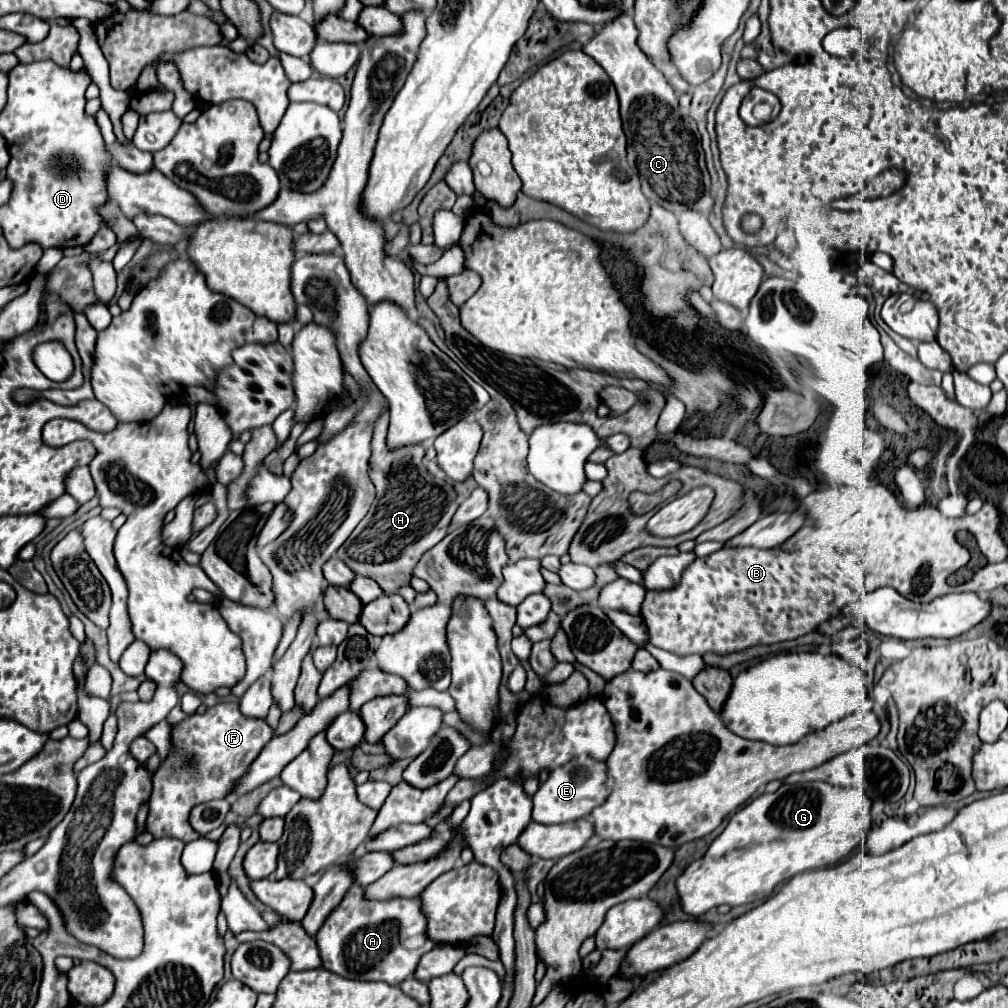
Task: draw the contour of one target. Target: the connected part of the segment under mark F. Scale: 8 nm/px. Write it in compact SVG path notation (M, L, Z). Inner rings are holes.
M218 703L204 715L196 713L174 725L174 745L178 755L170 757L166 765L158 767L154 773L154 791L150 797L146 831L154 837L174 837L184 843L198 839L200 835L188 823L192 807L204 801L224 799L234 787L234 781L246 773L250 763L270 739L272 727L266 719L248 719L240 713L238 703ZM186 753L196 757L198 767L186 767Z

